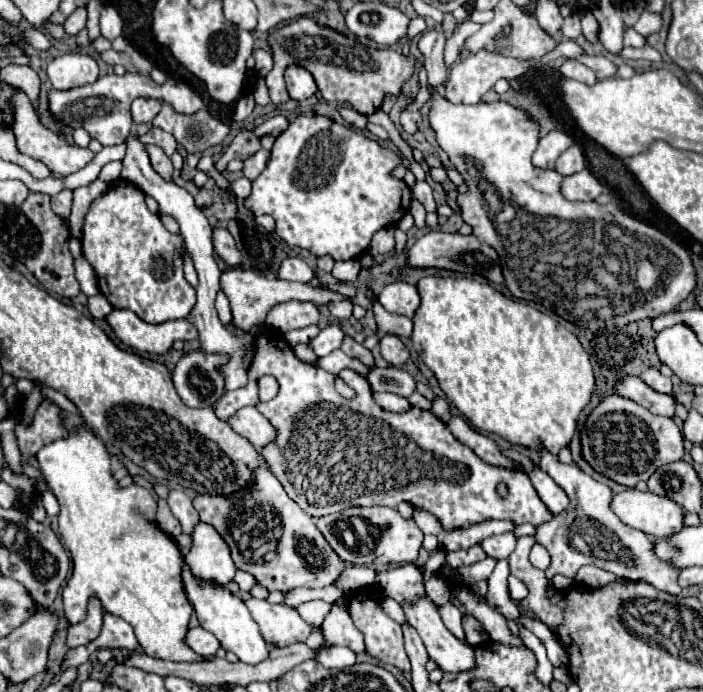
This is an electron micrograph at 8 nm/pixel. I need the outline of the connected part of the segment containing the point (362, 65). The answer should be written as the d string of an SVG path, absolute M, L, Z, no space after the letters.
M302 15L280 27L274 27L268 35L268 45L272 49L274 67L266 75L266 85L270 89L270 99L274 105L282 105L290 99L284 83L284 71L298 63L314 75L314 81L328 103L350 105L362 115L372 115L382 107L386 95L400 95L404 83L416 73L416 59L402 55L394 49L370 49L356 39L348 39L344 33L316 23L312 17Z

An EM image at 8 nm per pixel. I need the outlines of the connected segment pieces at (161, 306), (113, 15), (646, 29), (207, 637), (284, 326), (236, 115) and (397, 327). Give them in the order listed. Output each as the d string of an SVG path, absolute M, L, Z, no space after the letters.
M118 179L116 185L108 187L96 197L84 217L82 227L82 255L90 261L98 277L100 293L118 309L130 309L148 323L164 323L170 319L186 319L196 303L196 289L184 277L182 253L176 253L176 235L172 235L160 221L158 215L146 207L146 195L134 183Z
M104 7L102 9L102 15L100 15L100 29L102 29L102 35L108 39L108 41L114 41L116 37L122 35L122 17L118 15L118 11L114 7Z
M644 11L644 13L640 15L640 19L636 21L634 29L636 29L640 35L644 35L644 37L648 37L648 35L652 35L652 33L658 33L658 31L662 29L662 15Z
M202 627L188 629L188 633L186 633L186 637L184 637L184 643L186 643L192 651L196 651L198 655L210 655L210 657L212 657L212 655L218 651L218 647L220 647L218 639L216 639L210 631L206 631L206 629L202 629Z
M302 301L276 303L266 317L266 325L278 329L280 333L302 329L312 323L318 323L318 307L314 303L302 303Z
M242 95L238 101L236 101L236 107L234 107L234 113L232 113L232 121L244 121L252 109L254 109L254 97L252 95Z
M378 301L374 302L372 311L375 315L375 320L380 320L380 324L378 324L376 335L366 337L362 341L362 345L366 349L372 349L376 343L379 343L384 333L394 333L398 337L410 337L412 335L412 327L414 327L412 319L402 317L402 315L388 313Z

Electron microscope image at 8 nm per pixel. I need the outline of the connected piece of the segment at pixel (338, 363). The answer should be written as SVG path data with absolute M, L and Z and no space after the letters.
M336 349L336 351L332 351L330 355L326 355L326 357L320 357L318 361L316 361L316 365L318 367L322 367L322 369L326 369L326 371L330 371L330 373L340 373L342 369L354 369L356 373L360 373L360 375L368 375L368 367L364 365L364 363L360 363L358 359L352 359L352 357L348 357L346 353L342 353L340 349Z

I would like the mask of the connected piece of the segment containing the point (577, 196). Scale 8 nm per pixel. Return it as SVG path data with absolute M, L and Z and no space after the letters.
M588 167L576 175L564 177L564 183L562 183L564 197L570 201L592 201L604 189L606 189L606 185Z

